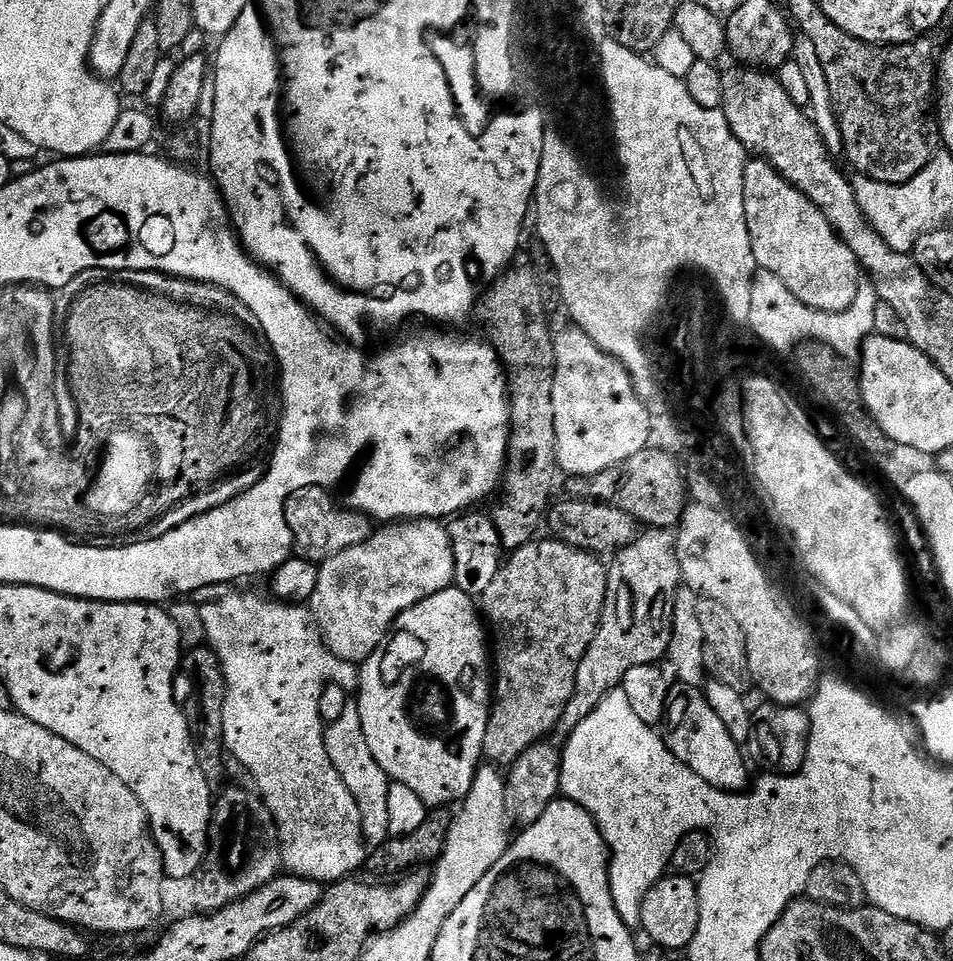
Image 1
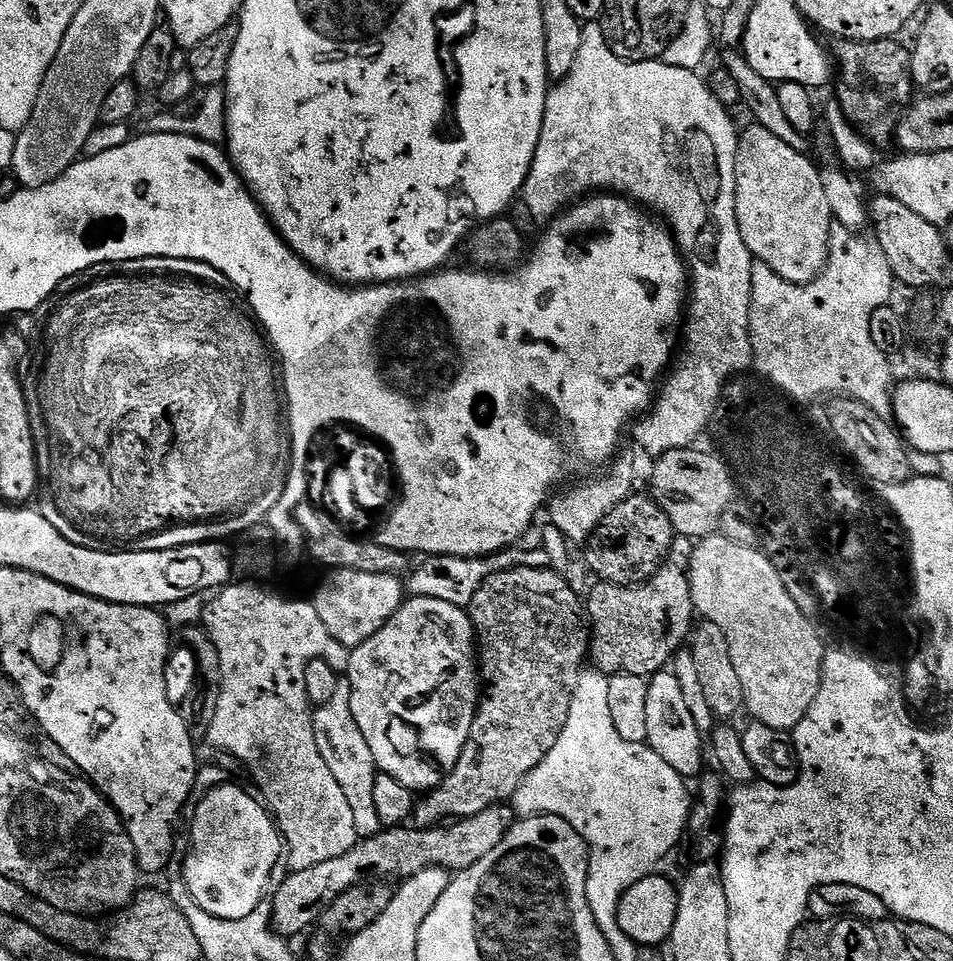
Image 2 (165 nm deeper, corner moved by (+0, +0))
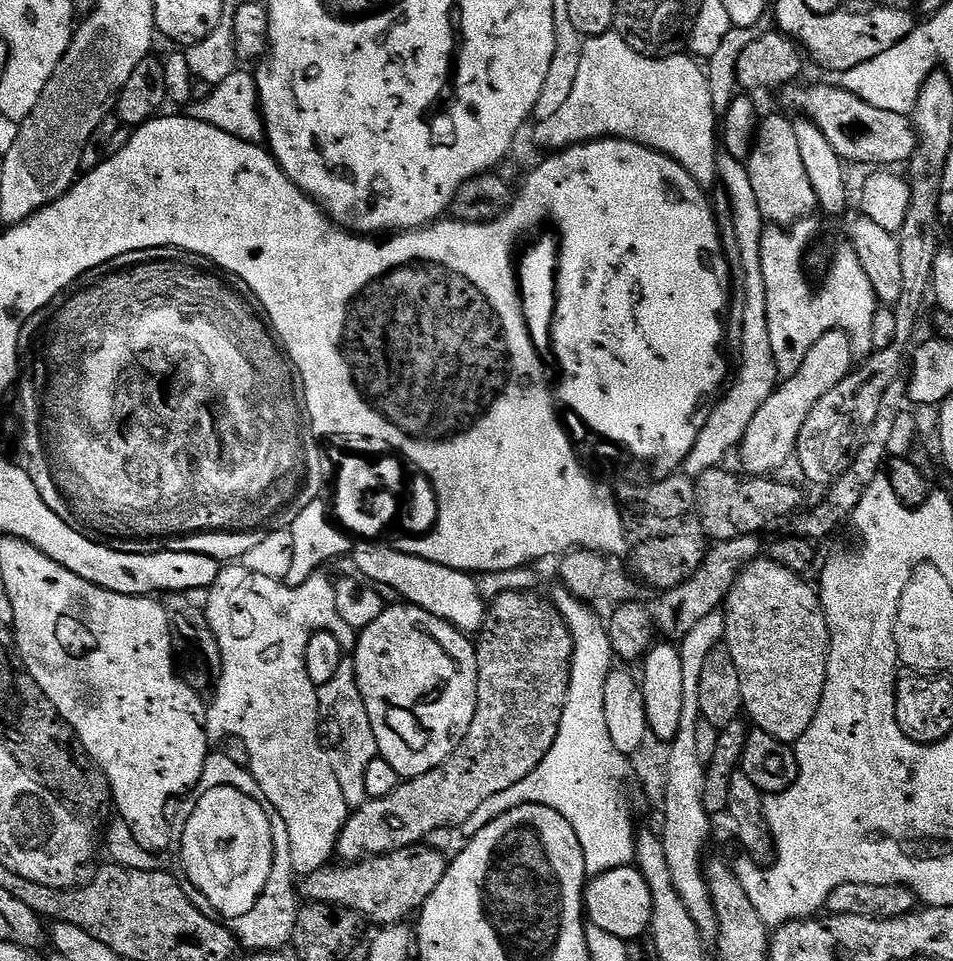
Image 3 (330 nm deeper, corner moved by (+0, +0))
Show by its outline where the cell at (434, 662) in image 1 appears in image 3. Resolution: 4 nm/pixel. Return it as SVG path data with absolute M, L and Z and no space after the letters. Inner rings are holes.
M396 602L396 605L385 607L385 610L382 614L378 614L378 618L374 618L374 622L370 622L370 626L366 626L360 633L360 641L356 644L356 653L354 653L354 659L356 662L356 677L358 678L358 690L362 694L362 702L366 702L366 714L370 714L370 726L374 726L374 738L376 739L376 750L379 756L379 759L390 762L390 766L394 766L394 770L398 770L398 774L401 778L411 778L414 776L421 776L426 774L430 770L437 768L442 762L446 762L446 758L450 758L450 754L455 750L458 745L464 740L464 736L470 730L470 722L474 722L474 710L478 706L478 658L476 657L477 645L472 644L467 635L461 632L459 628L454 627L449 620L443 620L438 618L434 614L430 614L426 610L422 610L418 606L407 602Z

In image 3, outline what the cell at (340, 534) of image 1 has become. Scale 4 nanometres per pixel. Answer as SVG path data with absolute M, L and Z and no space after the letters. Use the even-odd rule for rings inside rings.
M384 544L355 545L352 560L363 579L381 589L393 588L401 601L418 606L443 620L449 620L454 627L465 634L476 634L484 627L486 599L479 592L477 577L467 572L459 572L426 558L411 556L388 548Z

